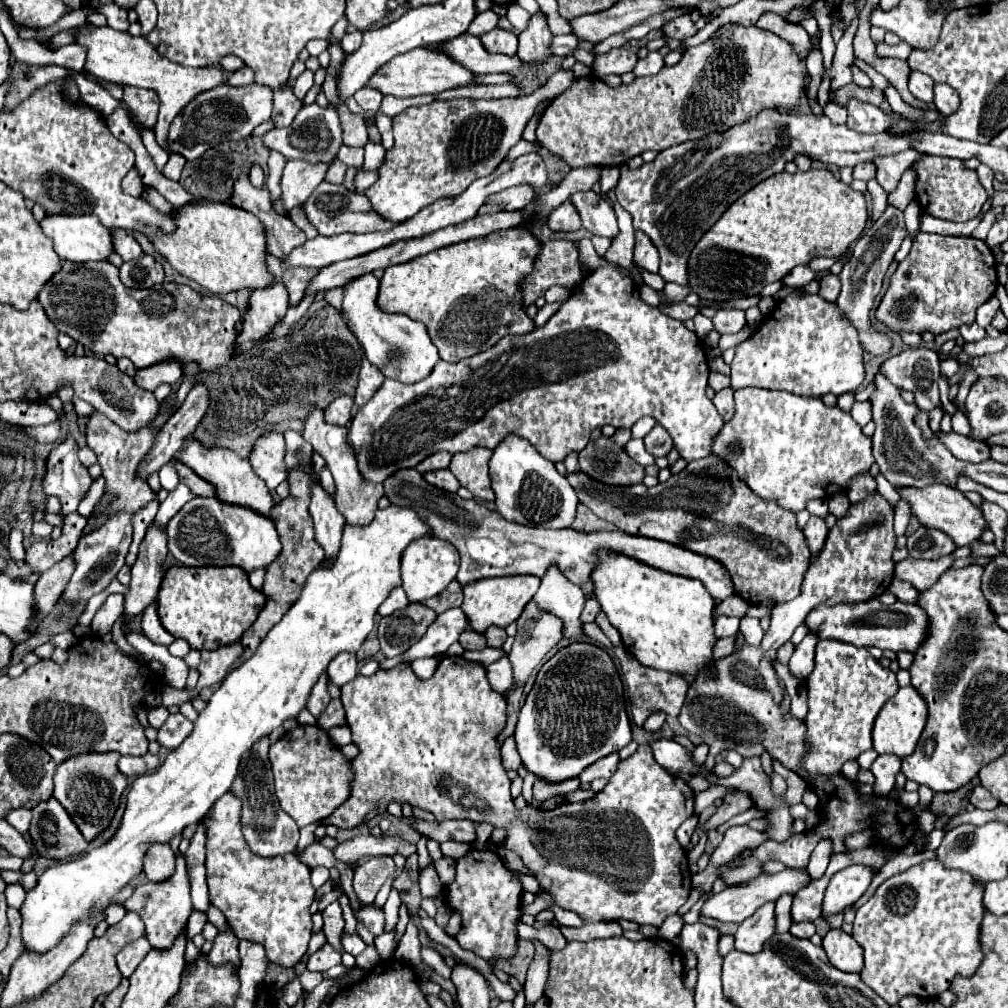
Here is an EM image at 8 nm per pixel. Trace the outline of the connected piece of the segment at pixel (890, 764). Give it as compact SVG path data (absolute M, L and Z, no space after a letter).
M879 755L875 759L875 763L871 765L871 773L875 775L875 787L873 793L877 797L887 797L889 791L895 785L895 777L901 769L901 759L897 759L895 755Z

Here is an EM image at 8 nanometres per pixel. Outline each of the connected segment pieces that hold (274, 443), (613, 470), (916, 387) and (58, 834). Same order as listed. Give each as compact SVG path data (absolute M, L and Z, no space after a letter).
M275 431L257 437L257 441L251 447L249 463L271 491L275 491L275 487L287 479L283 455L285 455L285 441L283 435Z
M609 437L591 441L579 451L579 467L589 477L607 485L635 485L645 477L645 469Z
M907 349L883 361L879 371L885 371L885 377L897 387L913 391L921 409L929 411L941 403L937 389L939 355L933 349Z
M47 799L31 809L31 837L41 857L67 859L87 849L87 841L57 799Z

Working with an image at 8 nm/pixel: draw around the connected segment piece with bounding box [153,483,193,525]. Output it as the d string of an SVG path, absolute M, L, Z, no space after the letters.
M179 483L177 489L173 489L169 493L169 497L159 505L159 511L157 511L157 517L153 523L155 525L167 525L169 519L191 499L193 499L193 493L187 487L183 487L183 483Z

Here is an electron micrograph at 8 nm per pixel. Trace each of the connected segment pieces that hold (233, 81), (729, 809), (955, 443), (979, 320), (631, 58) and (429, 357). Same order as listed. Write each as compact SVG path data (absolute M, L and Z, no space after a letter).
M243 67L243 69L235 71L235 73L229 77L229 85L235 85L235 87L251 85L253 81L255 81L255 77L253 77L253 71L249 71L249 67Z
M739 791L739 793L735 793L735 795L727 795L723 801L725 801L723 807L719 807L717 813L715 813L711 819L707 819L705 823L699 823L699 825L695 827L695 833L699 835L701 843L707 841L707 831L709 831L709 829L727 823L731 817L735 817L735 815L747 811L747 809L753 805L751 797L749 797L747 793L743 793L743 791Z
M939 431L937 439L941 439L941 443L945 443L945 447L951 451L951 455L961 459L961 461L981 463L981 461L989 459L989 445L977 443L971 437L963 437L955 431L951 431L951 433Z
M991 297L977 309L976 323L981 327L986 328L991 324L991 321L999 308L1000 302L997 297Z
M615 47L611 49L609 53L605 55L597 55L595 61L593 61L593 71L597 77L605 77L609 73L617 73L617 75L623 75L627 71L631 71L637 63L637 55L625 47Z
M365 273L357 279L351 279L343 287L343 319L349 331L359 339L365 357L381 369L381 373L389 379L401 383L417 383L425 379L435 363L439 361L437 347L431 343L427 327L419 321L409 319L407 315L389 315L377 305L379 295L379 279L373 273Z

